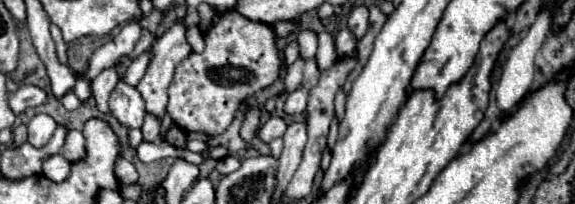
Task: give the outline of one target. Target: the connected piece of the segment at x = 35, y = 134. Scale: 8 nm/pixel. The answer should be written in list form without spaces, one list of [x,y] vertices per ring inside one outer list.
[[[35,115],[27,127],[29,127],[27,143],[41,149],[45,143],[49,143],[53,131],[57,129],[57,123],[49,115]]]

